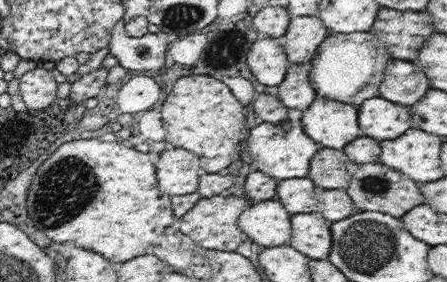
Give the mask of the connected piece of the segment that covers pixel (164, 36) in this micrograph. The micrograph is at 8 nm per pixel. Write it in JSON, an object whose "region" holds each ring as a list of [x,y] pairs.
{"region":[[[120,19],[112,30],[106,48],[108,54],[118,59],[118,65],[130,71],[158,71],[164,69],[166,51],[173,37],[164,32],[143,36],[129,36],[124,30],[125,22]]]}

